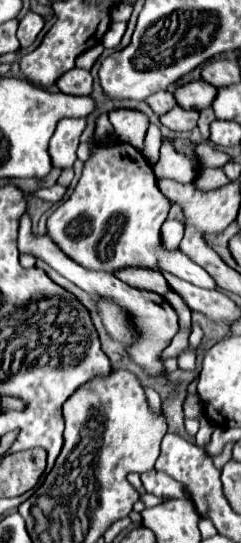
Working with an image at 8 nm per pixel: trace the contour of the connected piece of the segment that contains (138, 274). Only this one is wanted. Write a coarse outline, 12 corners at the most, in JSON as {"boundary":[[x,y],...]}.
{"boundary":[[125,268],[115,276],[133,288],[161,296],[169,290],[159,272]]}

